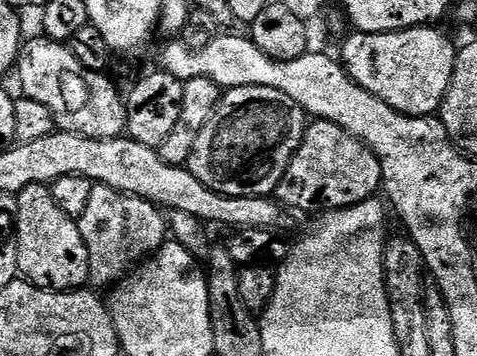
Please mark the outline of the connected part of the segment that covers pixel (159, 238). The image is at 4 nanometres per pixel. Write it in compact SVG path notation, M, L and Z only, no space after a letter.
M96 184L93 193L89 195L85 212L77 220L79 231L85 240L85 248L89 248L90 285L95 288L114 287L140 262L161 249L169 238L163 214L164 211L154 202L141 196Z

